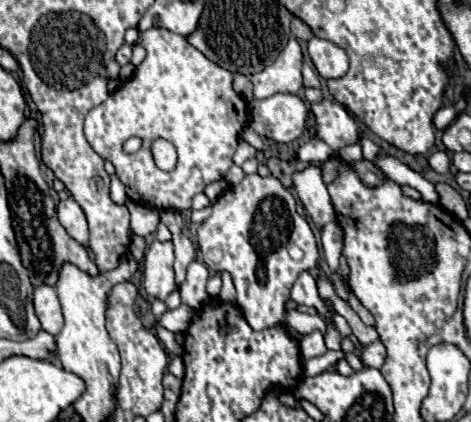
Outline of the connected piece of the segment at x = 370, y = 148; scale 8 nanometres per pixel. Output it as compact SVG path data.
M364 137L360 143L362 143L362 149L364 149L364 153L366 153L364 159L368 159L368 161L376 161L378 155L380 155L380 147L378 147L376 143L372 143L368 137Z

